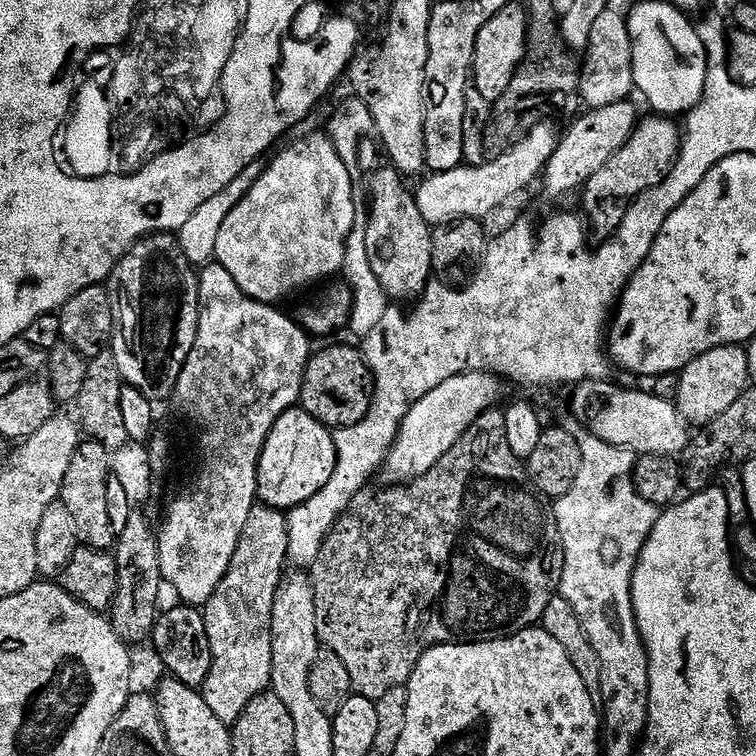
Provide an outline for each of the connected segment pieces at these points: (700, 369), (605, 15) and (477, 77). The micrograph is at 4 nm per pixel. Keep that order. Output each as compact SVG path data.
M741 345L718 346L698 358L694 358L679 373L680 385L674 401L677 410L692 426L709 424L714 418L726 414L734 402L750 387L748 379L748 354Z
M615 7L605 8L594 21L584 52L584 65L578 68L578 96L588 103L589 109L601 108L628 100L634 92L632 83L632 47L625 13L615 12Z
M509 2L501 12L496 12L478 30L478 38L474 46L472 63L470 65L470 80L474 85L474 91L482 94L489 102L500 102L505 99L504 95L510 92L518 72L516 67L523 65L526 60L526 49L528 47L529 19L527 11L520 8L516 2Z

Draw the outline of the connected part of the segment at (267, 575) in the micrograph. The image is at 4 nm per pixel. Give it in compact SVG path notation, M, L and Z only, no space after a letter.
M252 508L250 518L246 518L246 526L242 526L230 568L202 608L212 659L202 695L206 706L214 710L223 724L235 724L242 710L246 710L246 706L250 706L258 694L269 691L272 682L272 630L269 613L272 611L276 591L281 586L280 574L287 560L287 515L278 508Z

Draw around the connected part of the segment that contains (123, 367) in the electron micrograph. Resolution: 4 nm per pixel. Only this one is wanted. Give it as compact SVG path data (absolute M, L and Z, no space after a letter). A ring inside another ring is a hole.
M153 232L136 241L118 263L106 281L112 298L112 323L110 350L125 385L138 390L147 400L173 399L182 366L196 341L200 321L200 278L197 269L182 254L179 239L166 232Z

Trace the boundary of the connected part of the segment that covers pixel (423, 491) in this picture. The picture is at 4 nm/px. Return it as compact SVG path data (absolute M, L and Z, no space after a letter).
M499 407L489 408L487 412L482 413L482 415L468 427L466 434L462 434L462 438L458 438L456 445L452 447L425 476L419 476L417 480L410 480L402 484L384 486L381 487L381 489L381 492L365 490L357 493L351 505L337 518L336 524L333 525L327 538L324 539L324 545L318 554L318 558L312 563L310 569L310 583L312 593L314 594L314 606L316 607L316 633L318 634L321 645L330 650L334 650L334 654L338 654L338 658L342 658L342 663L346 666L347 673L350 674L350 682L352 683L351 691L357 696L365 696L374 701L380 700L382 694L386 694L386 690L394 690L395 688L407 685L414 666L422 658L422 654L427 648L433 648L436 644L471 644L478 640L499 640L501 636L513 636L515 632L520 632L524 628L539 625L544 619L546 606L551 602L554 593L557 591L558 581L562 571L560 531L556 525L553 509L550 507L549 501L532 487L532 481L528 479L527 467L525 467L522 461L514 454L514 450L510 450L510 442L506 442L506 418Z

